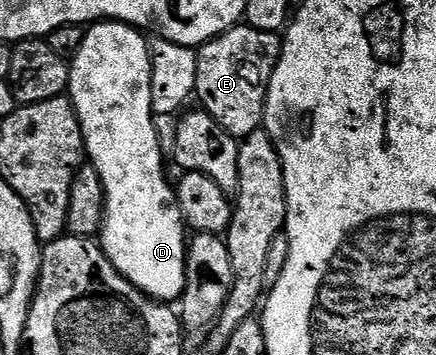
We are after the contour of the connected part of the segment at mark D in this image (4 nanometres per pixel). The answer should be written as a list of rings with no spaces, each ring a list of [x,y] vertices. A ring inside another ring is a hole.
[[[96,22],[84,31],[81,50],[77,50],[69,67],[69,99],[83,127],[85,156],[103,183],[103,253],[111,265],[144,296],[160,302],[178,301],[183,295],[187,277],[189,232],[183,222],[176,189],[172,181],[171,184],[167,181],[167,172],[163,169],[163,148],[159,145],[159,132],[155,129],[157,120],[151,111],[151,49],[148,37],[130,24]]]

